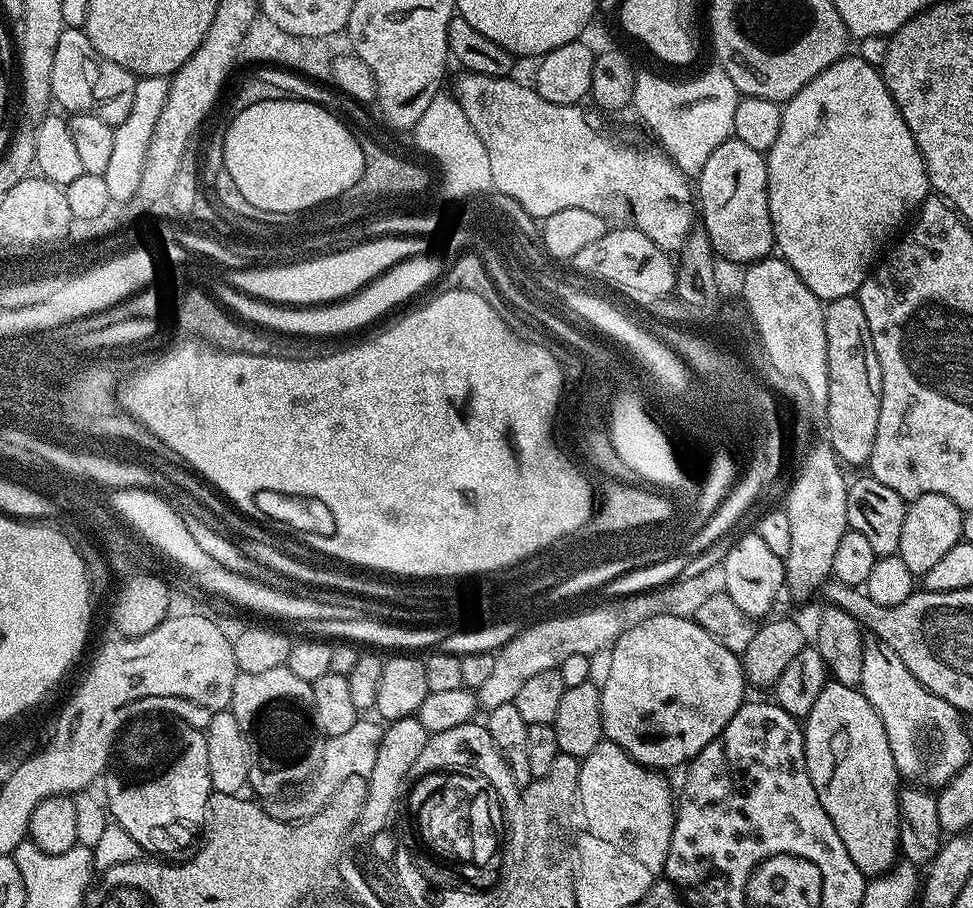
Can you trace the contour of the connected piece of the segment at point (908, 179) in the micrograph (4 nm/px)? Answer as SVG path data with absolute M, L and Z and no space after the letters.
M848 54L844 59L834 62L826 70L822 70L822 74L818 74L818 78L814 78L806 86L802 86L802 90L798 90L798 94L794 94L794 98L786 101L782 108L782 122L778 126L778 134L774 138L770 150L766 153L766 159L768 162L768 205L776 239L775 247L778 252L780 248L779 255L782 259L794 269L798 278L802 278L802 282L806 282L806 286L810 286L812 293L822 302L859 293L861 286L864 285L864 280L873 271L874 265L881 255L880 247L887 242L888 235L904 219L907 221L930 195L928 172L924 168L924 159L920 157L920 151L914 142L910 126L906 126L906 122L890 94L888 83L885 82L881 69L870 66L858 54Z

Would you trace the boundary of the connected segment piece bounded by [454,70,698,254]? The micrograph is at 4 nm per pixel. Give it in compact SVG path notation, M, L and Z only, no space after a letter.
M467 70L459 73L461 76L456 80L456 89L454 95L456 101L462 106L462 110L468 118L470 124L474 126L474 130L478 134L478 138L482 138L482 146L486 146L488 157L490 158L490 174L492 175L492 188L497 193L508 195L510 198L518 202L519 206L525 210L526 214L532 216L537 221L543 220L550 214L558 214L558 210L566 210L567 208L577 208L578 210L590 210L594 214L598 214L606 221L624 222L628 215L632 212L631 227L642 230L642 234L646 234L646 238L650 238L659 248L666 253L676 254L683 249L684 243L687 242L689 234L694 231L694 225L698 220L698 208L694 203L694 188L690 185L689 177L684 175L682 170L678 170L678 166L672 161L671 156L665 154L659 147L653 148L635 148L632 144L623 144L616 136L611 136L604 129L604 124L599 120L599 115L591 116L588 112L583 112L583 107L575 104L555 104L554 102L546 102L546 98L542 98L536 92L535 87L519 84L516 78L507 76L487 76L486 74L478 74L477 72L469 72Z

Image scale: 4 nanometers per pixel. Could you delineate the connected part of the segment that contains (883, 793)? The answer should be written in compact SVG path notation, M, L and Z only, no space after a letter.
M829 680L811 706L810 714L805 716L802 731L807 773L810 774L818 800L834 822L834 828L850 854L851 861L867 877L884 875L897 863L899 857L900 775L894 765L894 756L890 754L889 739L886 738L881 718L861 690Z

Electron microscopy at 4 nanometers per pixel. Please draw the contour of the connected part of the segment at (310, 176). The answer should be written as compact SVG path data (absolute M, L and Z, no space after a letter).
M260 104L260 108L244 112L240 120L229 119L226 126L228 129L225 130L222 140L222 147L226 150L226 170L232 172L236 184L240 184L243 196L248 196L250 206L260 204L260 208L269 209L304 208L305 204L313 204L325 200L325 197L332 197L338 189L346 186L346 182L352 181L354 174L358 174L360 169L360 148L353 144L351 134L344 132L344 128L340 128L340 124L336 124L336 120L328 116L328 112L320 112L320 108L308 108L308 104Z

